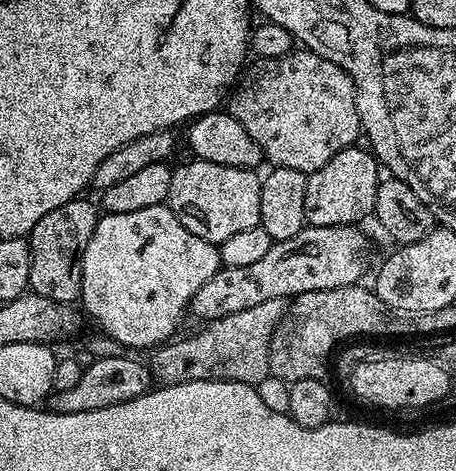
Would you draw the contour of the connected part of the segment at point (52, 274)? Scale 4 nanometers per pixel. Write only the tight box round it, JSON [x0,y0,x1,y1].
[28,199,100,303]

